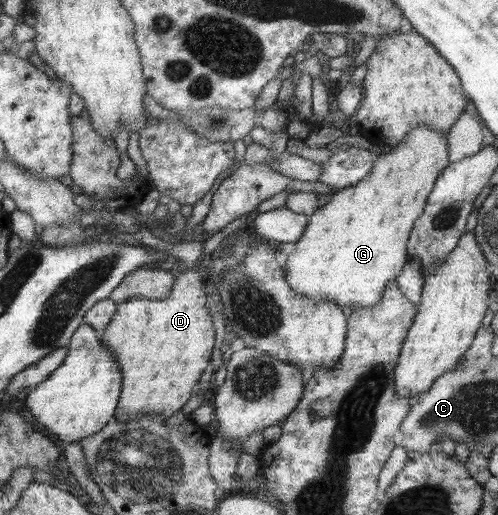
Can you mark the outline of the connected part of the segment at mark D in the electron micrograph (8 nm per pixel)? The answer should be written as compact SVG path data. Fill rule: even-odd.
M195 270L179 273L173 278L170 293L161 300L133 297L119 303L110 323L98 336L115 356L122 379L114 415L117 422L127 424L138 414L156 414L162 418L173 416L193 396L197 387L196 378L200 378L202 370L208 366L210 352L214 348L214 328L206 310L206 294L200 274L196 274Z

